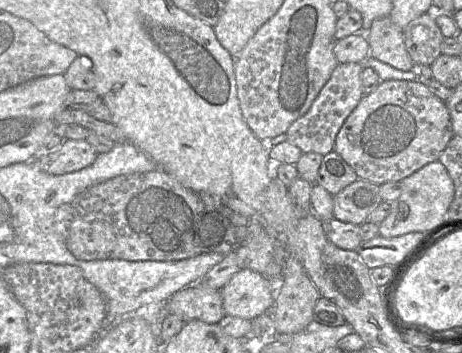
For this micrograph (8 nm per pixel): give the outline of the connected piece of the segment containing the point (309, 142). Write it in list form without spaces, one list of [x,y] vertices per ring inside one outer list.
[[[339,63],[309,110],[290,125],[286,132],[287,140],[297,146],[302,153],[315,152],[324,156],[333,151],[339,130],[364,96],[362,70],[362,63]]]

